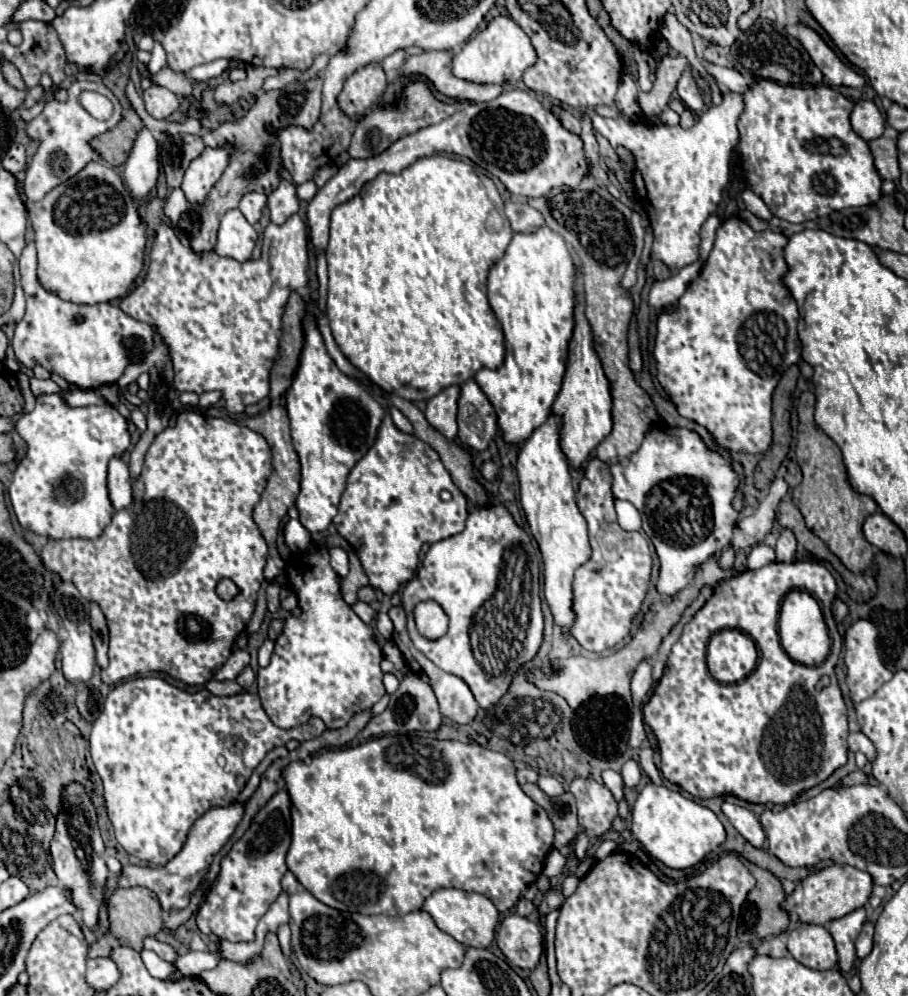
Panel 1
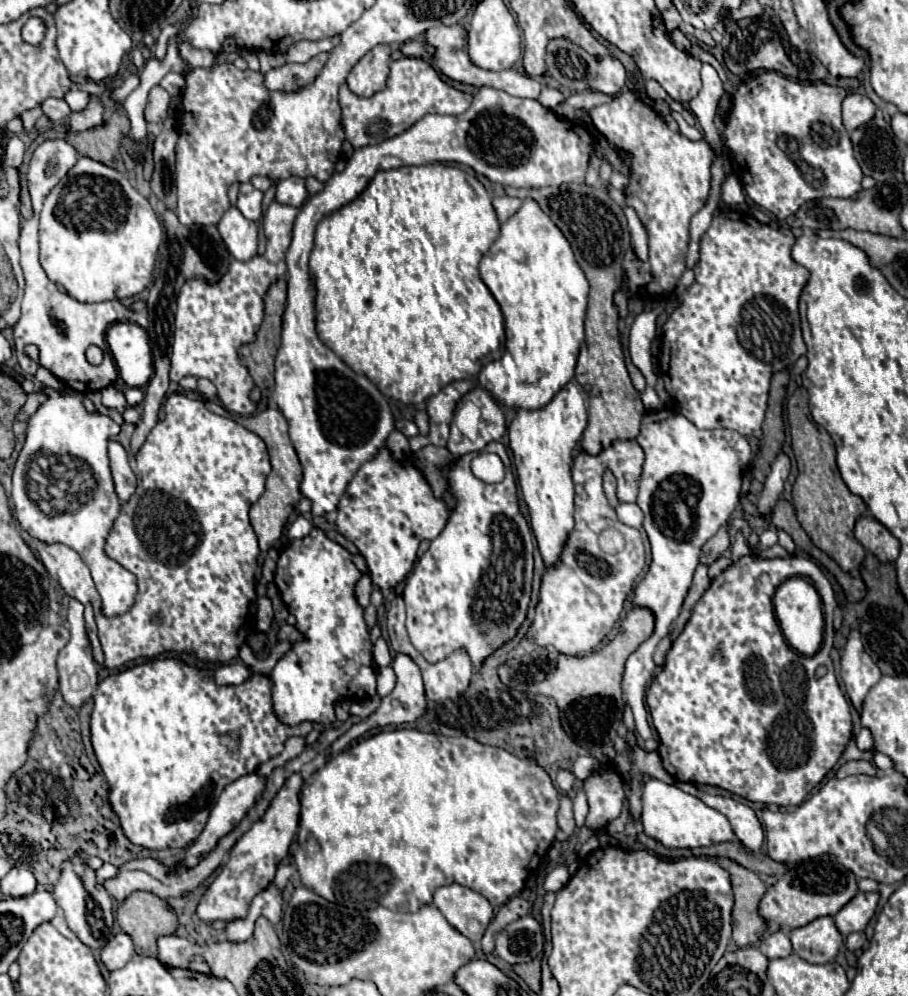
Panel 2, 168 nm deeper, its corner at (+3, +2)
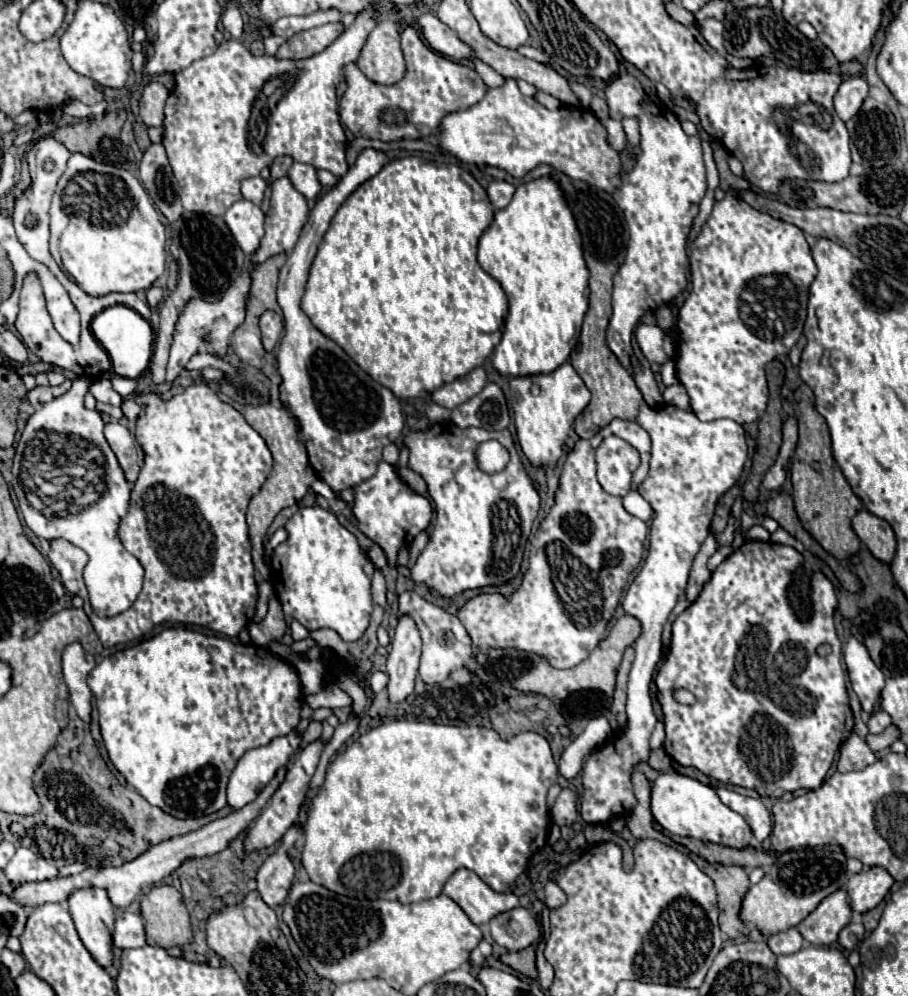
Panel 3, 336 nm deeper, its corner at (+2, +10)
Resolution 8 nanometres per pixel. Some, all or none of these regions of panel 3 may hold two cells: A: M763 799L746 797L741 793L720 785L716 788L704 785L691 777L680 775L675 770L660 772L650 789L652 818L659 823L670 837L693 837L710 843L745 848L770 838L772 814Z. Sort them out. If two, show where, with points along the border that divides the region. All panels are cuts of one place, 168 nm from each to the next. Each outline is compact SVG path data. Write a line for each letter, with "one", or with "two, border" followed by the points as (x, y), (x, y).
A: two, border (715, 788), (714, 791), (718, 798), (734, 810), (750, 828), (753, 840)

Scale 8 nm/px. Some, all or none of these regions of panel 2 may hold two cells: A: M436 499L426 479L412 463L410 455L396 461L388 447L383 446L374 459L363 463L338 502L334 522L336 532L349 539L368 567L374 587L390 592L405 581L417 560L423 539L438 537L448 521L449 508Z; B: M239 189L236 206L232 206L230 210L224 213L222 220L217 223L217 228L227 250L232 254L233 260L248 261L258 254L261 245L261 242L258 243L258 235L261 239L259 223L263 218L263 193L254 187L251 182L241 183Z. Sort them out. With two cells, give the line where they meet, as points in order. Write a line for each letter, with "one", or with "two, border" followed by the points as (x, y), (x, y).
A: one
B: two, border (235, 207), (248, 219), (258, 223)

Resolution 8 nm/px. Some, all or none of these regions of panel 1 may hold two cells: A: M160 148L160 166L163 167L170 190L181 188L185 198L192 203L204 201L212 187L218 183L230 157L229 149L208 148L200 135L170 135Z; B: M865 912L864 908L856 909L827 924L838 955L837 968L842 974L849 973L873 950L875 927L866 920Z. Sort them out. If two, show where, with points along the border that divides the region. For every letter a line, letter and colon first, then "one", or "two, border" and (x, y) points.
A: two, border (206, 146), (185, 169), (180, 187)
B: two, border (866, 920), (862, 924), (854, 943), (857, 961)

